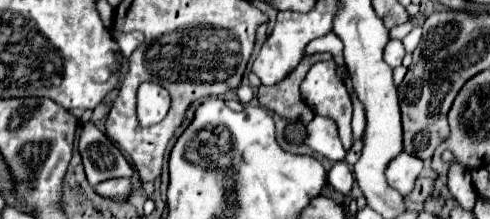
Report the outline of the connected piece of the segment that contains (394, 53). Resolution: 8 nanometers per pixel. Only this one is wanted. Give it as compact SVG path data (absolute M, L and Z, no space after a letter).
M390 40L388 46L384 49L384 58L386 62L391 62L391 67L395 68L402 64L404 58L404 46L400 40Z

